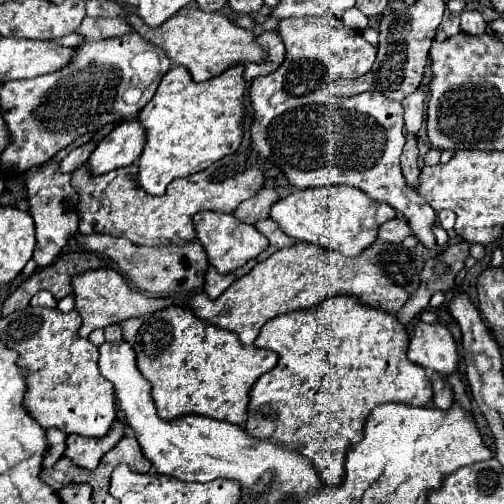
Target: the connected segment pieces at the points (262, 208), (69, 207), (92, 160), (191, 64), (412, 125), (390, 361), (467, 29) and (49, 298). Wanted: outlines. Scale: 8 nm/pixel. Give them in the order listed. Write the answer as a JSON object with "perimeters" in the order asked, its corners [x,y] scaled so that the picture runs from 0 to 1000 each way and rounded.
{"perimeters":[[[[514,375],[498,395],[490,395],[486,403],[478,403],[478,407],[466,415],[462,427],[466,427],[470,435],[478,435],[482,442],[502,446],[506,438],[534,431],[538,407],[542,407],[550,395],[554,395],[554,387],[550,387],[546,375]]],[[[97,323],[85,339],[69,343],[65,351],[54,355],[54,371],[58,371],[58,427],[69,438],[69,462],[73,462],[73,486],[69,486],[69,522],[77,530],[93,530],[97,522],[105,522],[121,494],[137,482],[137,474],[153,462],[153,379],[141,367],[141,347],[125,347],[113,339],[113,323]]],[[[248,240],[208,268],[173,315],[173,331],[185,347],[216,343],[224,335],[260,327],[288,288],[284,252],[272,240]]],[[[256,10],[248,14],[248,42],[288,81],[319,93],[343,129],[363,129],[379,145],[383,161],[419,157],[470,125],[490,125],[490,121],[510,125],[526,117],[526,101],[506,85],[502,65],[462,50],[446,30],[435,30],[435,26],[407,26],[399,18],[363,14],[347,30],[339,30],[319,54],[300,58],[268,30],[264,14]]],[[[827,177],[823,185],[808,188],[800,196],[800,216],[804,216],[804,260],[815,268],[827,268],[835,256],[835,240],[839,240],[839,224],[843,224],[843,181]]],[[[661,585],[617,613],[562,621],[534,633],[506,688],[538,692],[554,704],[554,720],[502,764],[494,831],[482,851],[510,871],[542,871],[565,879],[609,907],[633,946],[653,962],[673,962],[685,942],[685,899],[700,879],[720,871],[720,843],[732,815],[756,800],[847,804],[859,788],[847,736],[808,712],[812,661],[784,625],[720,605],[700,585]]],[[[923,18],[923,22],[915,22],[911,34],[915,34],[915,62],[919,65],[935,65],[935,69],[946,69],[946,73],[962,69],[966,46],[958,42],[954,26],[946,26],[938,18]]],[[[77,577],[77,581],[62,593],[62,605],[65,605],[65,609],[109,609],[113,597],[109,597],[109,589],[105,589],[97,577]]]]}

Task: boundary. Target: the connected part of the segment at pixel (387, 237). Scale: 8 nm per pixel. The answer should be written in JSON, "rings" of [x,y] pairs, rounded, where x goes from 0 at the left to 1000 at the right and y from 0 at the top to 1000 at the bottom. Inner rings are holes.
{"rings":[[[792,431],[760,442],[752,454],[748,454],[748,466],[752,474],[768,478],[768,482],[796,482],[808,466],[815,466],[815,454],[808,458],[808,442]]]}

